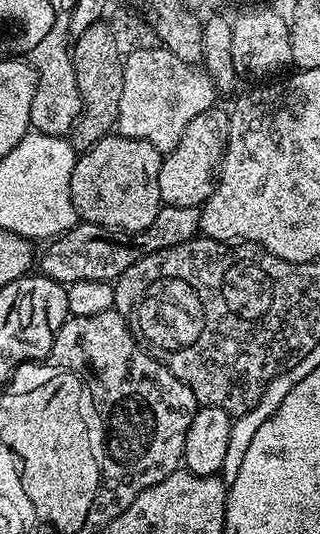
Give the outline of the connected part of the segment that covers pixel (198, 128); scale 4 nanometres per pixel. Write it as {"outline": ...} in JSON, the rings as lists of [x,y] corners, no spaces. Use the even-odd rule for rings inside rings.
{"outline":[[[217,106],[204,110],[204,114],[196,114],[196,118],[184,126],[180,142],[171,152],[165,153],[160,166],[160,198],[163,205],[201,209],[214,192],[230,133],[230,113],[222,108]]]}

